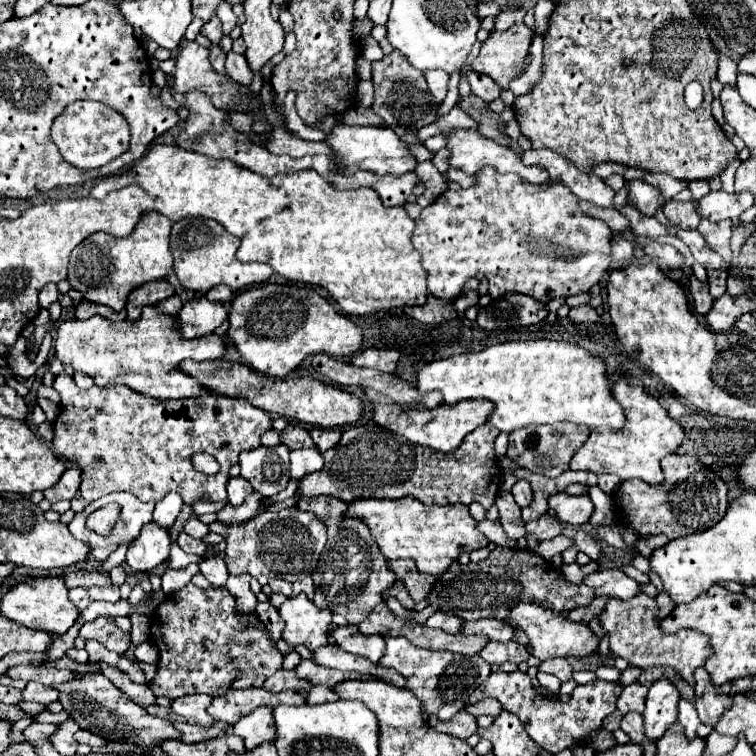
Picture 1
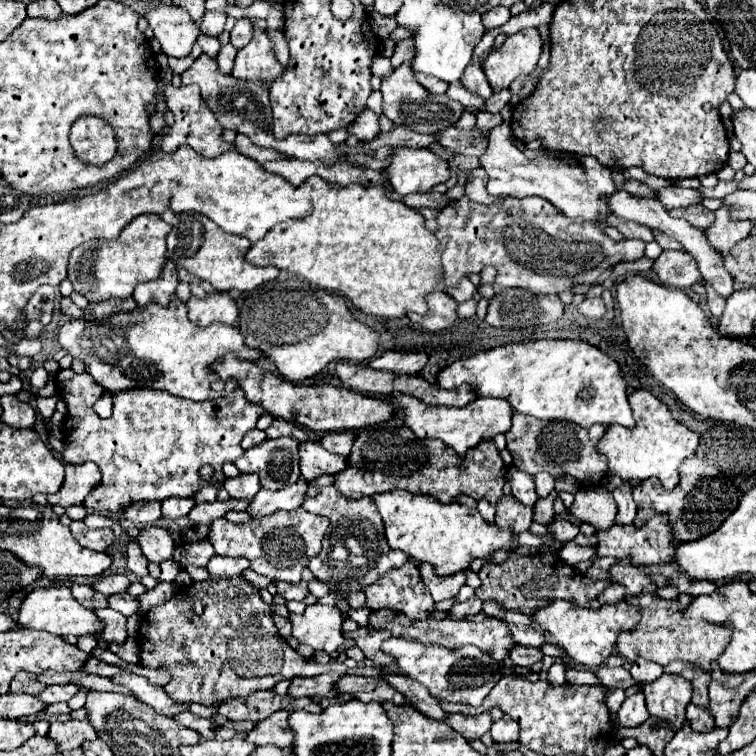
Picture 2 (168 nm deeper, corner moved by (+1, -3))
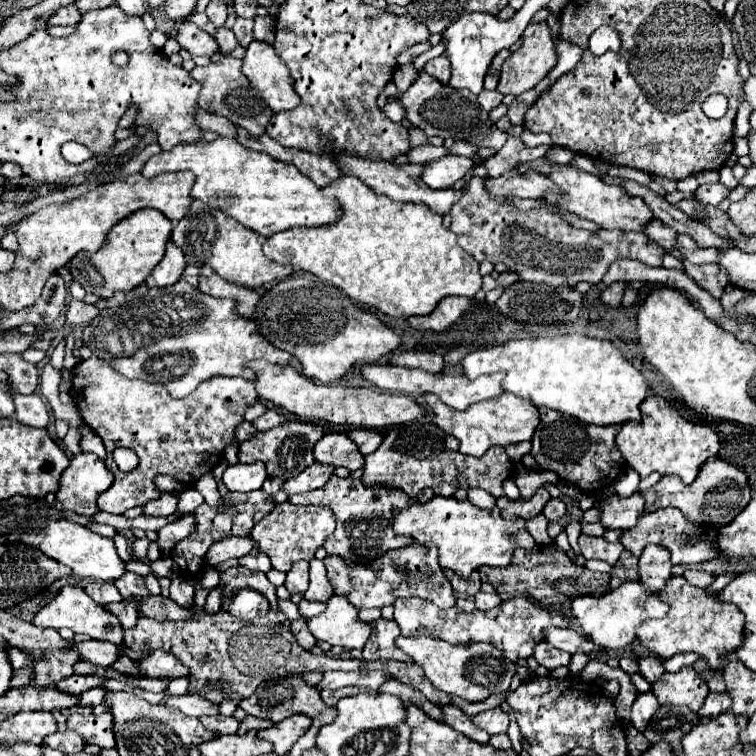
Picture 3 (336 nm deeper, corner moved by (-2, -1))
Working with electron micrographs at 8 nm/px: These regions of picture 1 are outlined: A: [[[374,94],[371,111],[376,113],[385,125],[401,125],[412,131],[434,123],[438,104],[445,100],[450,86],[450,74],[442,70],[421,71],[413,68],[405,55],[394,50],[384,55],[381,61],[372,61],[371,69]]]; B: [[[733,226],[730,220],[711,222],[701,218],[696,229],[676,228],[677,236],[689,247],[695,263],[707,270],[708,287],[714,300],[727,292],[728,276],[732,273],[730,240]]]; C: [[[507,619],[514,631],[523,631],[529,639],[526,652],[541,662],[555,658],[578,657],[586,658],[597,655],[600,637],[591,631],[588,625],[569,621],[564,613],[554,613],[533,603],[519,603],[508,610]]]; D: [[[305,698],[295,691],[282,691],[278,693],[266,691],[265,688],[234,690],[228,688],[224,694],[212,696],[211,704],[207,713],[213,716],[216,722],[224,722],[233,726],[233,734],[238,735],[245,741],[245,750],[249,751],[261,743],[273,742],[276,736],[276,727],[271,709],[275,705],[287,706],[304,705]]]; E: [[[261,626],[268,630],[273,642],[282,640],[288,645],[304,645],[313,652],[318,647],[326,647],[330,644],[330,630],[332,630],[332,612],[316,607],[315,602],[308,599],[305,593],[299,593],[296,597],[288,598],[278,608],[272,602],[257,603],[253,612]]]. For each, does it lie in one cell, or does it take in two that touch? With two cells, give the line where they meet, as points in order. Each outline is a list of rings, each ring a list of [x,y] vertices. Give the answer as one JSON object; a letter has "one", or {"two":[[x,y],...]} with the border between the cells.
{"A":{"two":[[424,72],[423,75],[428,91],[437,104]]},"B":{"two":[[695,230],[710,247],[729,264]]},"C":"one","D":{"two":[[272,707],[257,706],[232,725]]},"E":{"two":[[278,608],[277,612],[283,622],[282,639]]}}

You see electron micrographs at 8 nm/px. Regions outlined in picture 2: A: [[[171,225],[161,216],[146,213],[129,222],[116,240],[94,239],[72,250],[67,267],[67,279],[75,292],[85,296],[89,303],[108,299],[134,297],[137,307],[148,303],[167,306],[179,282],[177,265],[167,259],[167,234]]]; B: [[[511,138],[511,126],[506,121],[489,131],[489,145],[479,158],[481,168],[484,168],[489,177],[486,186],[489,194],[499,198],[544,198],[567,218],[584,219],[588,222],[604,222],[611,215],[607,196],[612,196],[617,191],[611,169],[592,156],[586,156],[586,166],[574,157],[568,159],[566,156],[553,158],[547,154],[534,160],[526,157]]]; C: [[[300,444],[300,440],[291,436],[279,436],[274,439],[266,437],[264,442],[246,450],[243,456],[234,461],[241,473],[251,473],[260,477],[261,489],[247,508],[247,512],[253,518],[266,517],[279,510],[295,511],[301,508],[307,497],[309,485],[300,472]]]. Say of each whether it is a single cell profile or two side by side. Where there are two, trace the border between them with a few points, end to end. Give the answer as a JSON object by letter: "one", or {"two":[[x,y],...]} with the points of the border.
{"A":{"two":[[167,259],[159,274],[154,279],[140,282],[133,289],[133,295]]},"B":"one","C":{"two":[[300,474],[296,481],[277,490],[261,489]]}}

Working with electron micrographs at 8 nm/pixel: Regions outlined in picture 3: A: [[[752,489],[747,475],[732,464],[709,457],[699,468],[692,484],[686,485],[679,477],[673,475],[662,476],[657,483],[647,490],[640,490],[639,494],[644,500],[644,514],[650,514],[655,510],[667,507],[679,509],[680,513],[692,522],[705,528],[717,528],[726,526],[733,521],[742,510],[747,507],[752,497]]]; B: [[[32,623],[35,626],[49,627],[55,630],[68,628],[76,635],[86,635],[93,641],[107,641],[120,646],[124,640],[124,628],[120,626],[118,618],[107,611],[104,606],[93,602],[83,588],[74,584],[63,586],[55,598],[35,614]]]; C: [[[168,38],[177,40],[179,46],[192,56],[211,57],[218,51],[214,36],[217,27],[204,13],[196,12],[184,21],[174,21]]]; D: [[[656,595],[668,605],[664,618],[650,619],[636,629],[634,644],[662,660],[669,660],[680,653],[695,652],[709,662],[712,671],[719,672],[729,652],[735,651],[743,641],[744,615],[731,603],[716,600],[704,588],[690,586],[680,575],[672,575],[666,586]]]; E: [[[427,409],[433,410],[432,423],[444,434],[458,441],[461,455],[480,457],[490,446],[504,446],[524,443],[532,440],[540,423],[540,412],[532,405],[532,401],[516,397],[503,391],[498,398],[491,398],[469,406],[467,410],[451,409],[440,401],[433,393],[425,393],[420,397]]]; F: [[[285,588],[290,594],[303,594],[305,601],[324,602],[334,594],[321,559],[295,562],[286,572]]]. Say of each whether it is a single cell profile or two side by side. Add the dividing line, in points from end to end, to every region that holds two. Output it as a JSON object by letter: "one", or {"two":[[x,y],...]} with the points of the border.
{"A":"one","B":"one","C":{"two":[[187,20],[192,21],[213,37]]},"D":"one","E":"one","F":{"two":[[309,561],[309,581],[303,594]]}}

